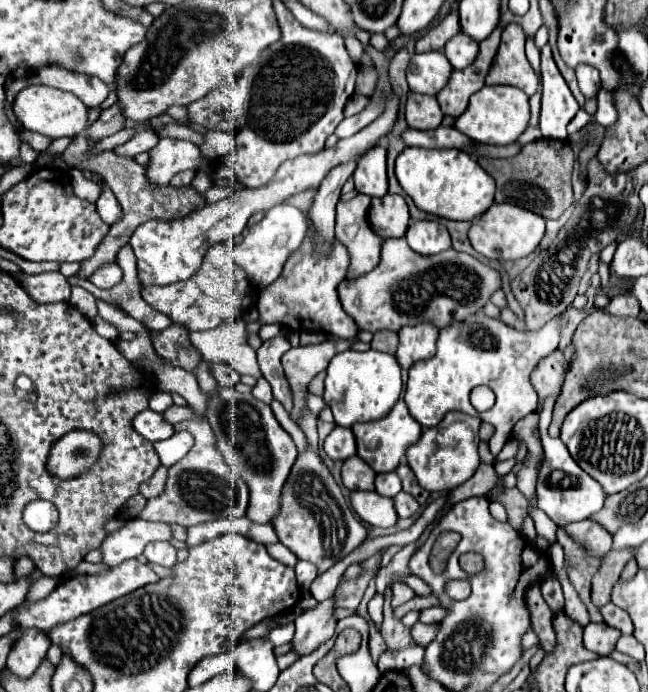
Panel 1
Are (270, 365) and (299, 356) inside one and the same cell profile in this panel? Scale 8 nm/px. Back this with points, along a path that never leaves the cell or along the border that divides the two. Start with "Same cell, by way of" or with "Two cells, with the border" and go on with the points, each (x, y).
Two cells, with the border (291, 414), (294, 410), (293, 391), (286, 377), (281, 358), (286, 351), (292, 348)

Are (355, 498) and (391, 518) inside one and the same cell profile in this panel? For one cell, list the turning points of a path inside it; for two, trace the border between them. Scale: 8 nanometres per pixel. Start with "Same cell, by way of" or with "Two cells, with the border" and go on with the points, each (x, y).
Same cell, by way of (371, 514)

